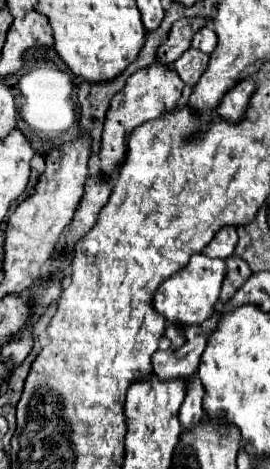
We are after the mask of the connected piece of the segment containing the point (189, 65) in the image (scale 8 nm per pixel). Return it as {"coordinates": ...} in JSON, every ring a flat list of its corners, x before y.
{"coordinates":[[187,49,175,63,173,63,173,69,177,71,177,75,181,77,181,81,189,87,193,87,199,77,205,73,207,69,207,61,209,61,209,55,201,53,199,49]]}

